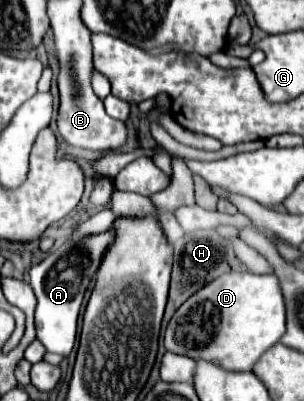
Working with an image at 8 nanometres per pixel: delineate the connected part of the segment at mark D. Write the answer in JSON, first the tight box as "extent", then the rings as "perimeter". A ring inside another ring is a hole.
{"extent":[165,274,285,372],"perimeter":[[[221,274],[187,298],[165,330],[165,348],[193,360],[209,360],[225,370],[249,372],[263,352],[285,334],[285,302],[273,274]]]}

